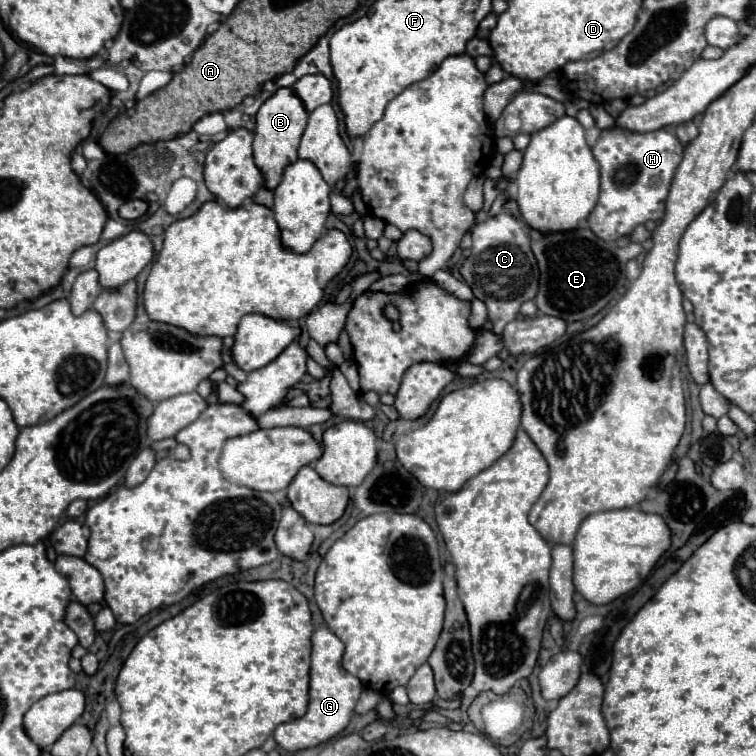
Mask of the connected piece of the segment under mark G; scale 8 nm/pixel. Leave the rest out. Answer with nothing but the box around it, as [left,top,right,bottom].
[273,627,361,753]

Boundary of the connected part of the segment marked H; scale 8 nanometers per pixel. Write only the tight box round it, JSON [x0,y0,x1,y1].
[587,129,683,241]

